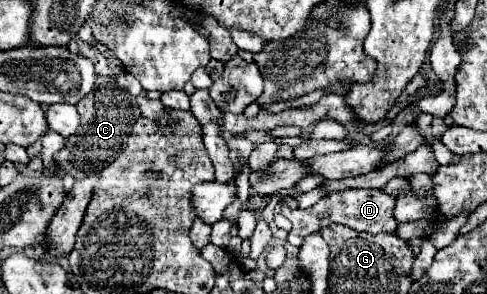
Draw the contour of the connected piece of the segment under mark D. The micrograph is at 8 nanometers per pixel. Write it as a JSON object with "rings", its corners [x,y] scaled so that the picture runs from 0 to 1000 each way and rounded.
{"rings":[[[700,646],[700,653],[680,653],[676,667],[667,667],[659,687],[651,687],[647,701],[630,707],[630,714],[593,714],[589,694],[581,694],[581,728],[598,748],[602,776],[593,789],[593,830],[602,837],[618,837],[622,810],[639,789],[651,789],[655,776],[671,769],[671,762],[708,762],[717,776],[729,776],[737,789],[811,789],[815,755],[807,741],[807,707],[811,707],[811,673],[782,653],[782,646]]]}

